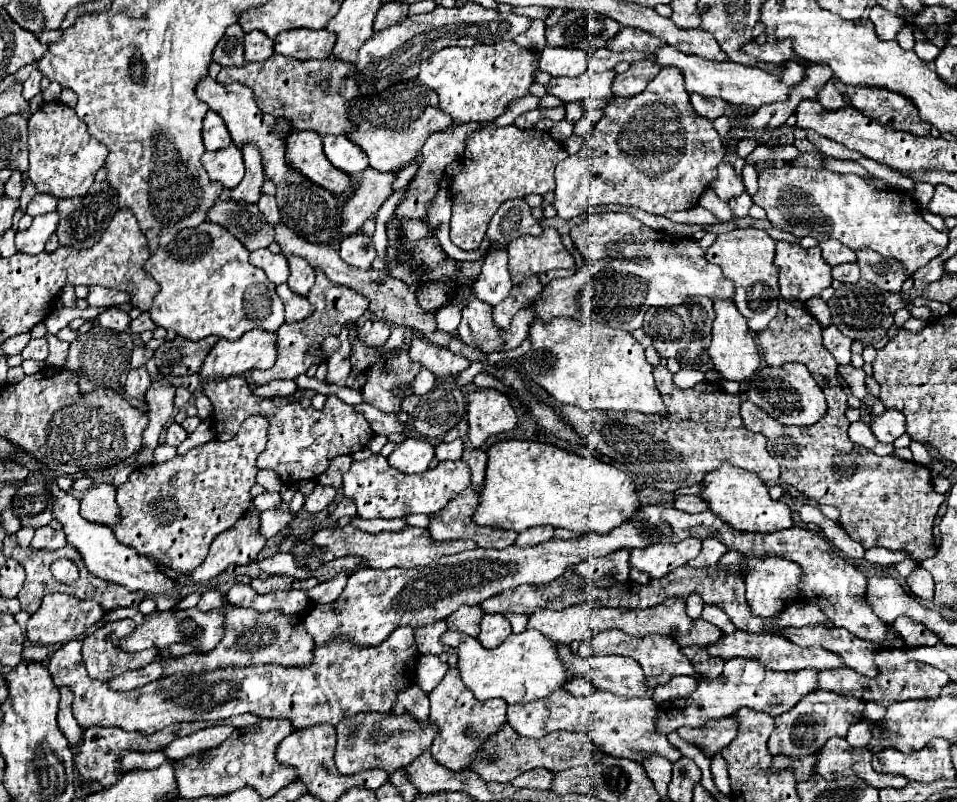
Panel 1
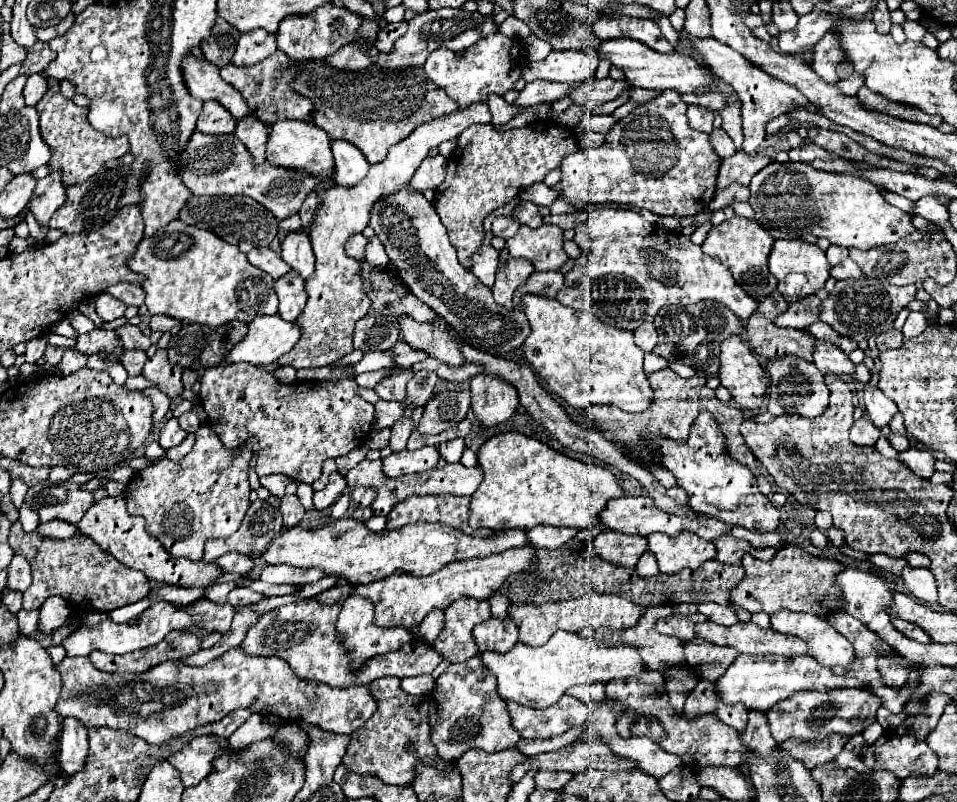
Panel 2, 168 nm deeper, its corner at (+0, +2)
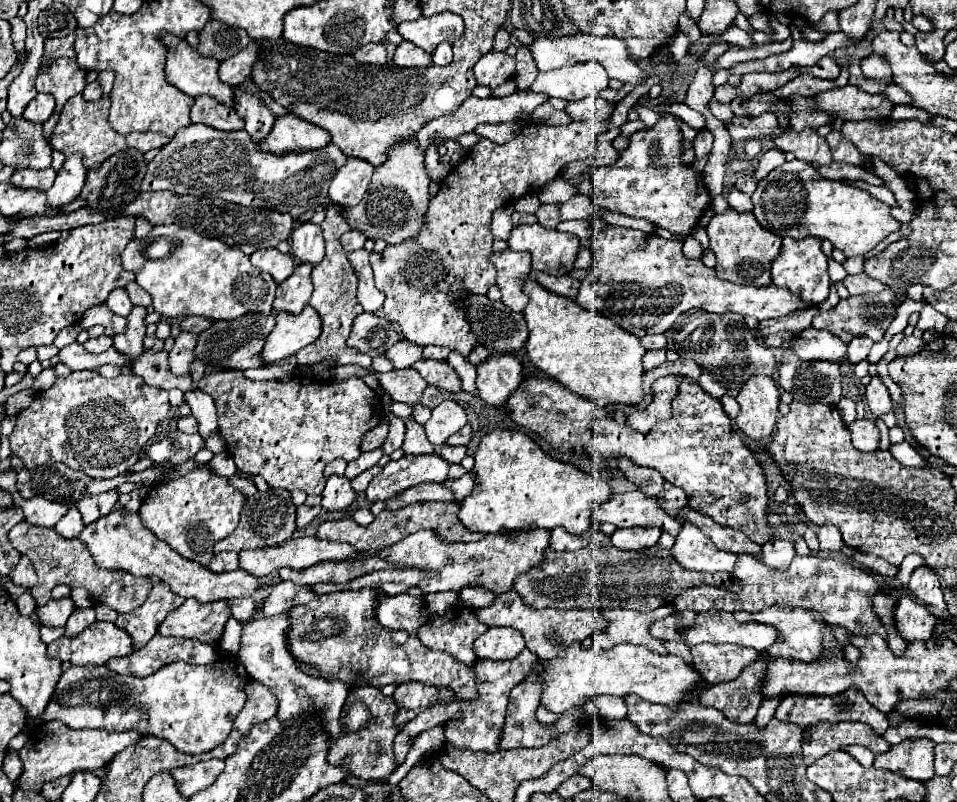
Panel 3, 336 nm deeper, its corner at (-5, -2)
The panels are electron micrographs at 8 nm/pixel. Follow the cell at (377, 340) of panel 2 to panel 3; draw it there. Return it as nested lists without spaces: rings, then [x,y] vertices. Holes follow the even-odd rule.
[[[361,313],[353,321],[353,331],[347,345],[359,349],[361,353],[367,353],[369,357],[377,357],[383,355],[397,341],[399,333],[387,317],[375,313]]]

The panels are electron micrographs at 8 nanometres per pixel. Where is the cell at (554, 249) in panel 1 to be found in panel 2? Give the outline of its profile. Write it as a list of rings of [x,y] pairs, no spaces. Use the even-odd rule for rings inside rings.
[[[522,225],[512,239],[506,239],[510,255],[526,257],[536,271],[558,271],[568,261],[562,245],[562,229],[556,225],[540,225],[538,229]]]

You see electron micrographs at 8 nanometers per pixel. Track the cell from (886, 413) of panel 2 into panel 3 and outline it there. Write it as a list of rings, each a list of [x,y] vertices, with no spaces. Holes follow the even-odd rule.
[[[879,375],[871,377],[871,383],[867,385],[865,397],[867,397],[869,409],[871,409],[871,413],[873,413],[875,417],[893,411],[893,401],[891,401],[891,397],[889,397],[889,389],[885,387],[885,383],[881,381]]]

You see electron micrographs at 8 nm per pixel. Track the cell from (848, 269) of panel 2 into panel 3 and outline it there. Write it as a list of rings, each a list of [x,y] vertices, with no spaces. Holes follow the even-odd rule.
[[[859,273],[859,275],[847,275],[843,279],[843,285],[847,287],[849,295],[863,295],[867,291],[883,291],[885,285],[879,283],[877,279],[871,279],[867,273]]]

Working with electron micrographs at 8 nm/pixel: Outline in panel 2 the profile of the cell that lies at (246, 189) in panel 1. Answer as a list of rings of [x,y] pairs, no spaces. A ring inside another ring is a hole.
[[[254,113],[240,119],[234,135],[248,147],[248,151],[254,157],[254,163],[266,161],[264,151],[266,151],[266,139],[268,139],[268,125],[258,121],[258,117]]]

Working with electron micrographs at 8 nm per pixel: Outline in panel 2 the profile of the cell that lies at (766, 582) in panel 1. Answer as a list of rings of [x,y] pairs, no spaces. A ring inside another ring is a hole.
[[[786,545],[768,563],[754,559],[752,555],[744,555],[742,567],[746,575],[738,583],[738,587],[730,591],[730,603],[746,609],[748,613],[764,611],[772,615],[778,609],[790,609],[798,613],[814,613],[826,617],[838,611],[842,605],[842,591],[838,591],[834,579],[844,565],[834,557],[816,557],[802,547]]]

